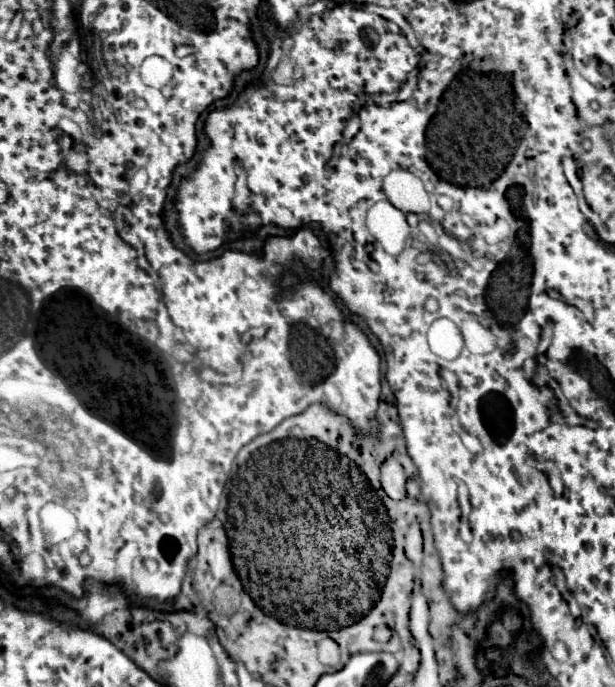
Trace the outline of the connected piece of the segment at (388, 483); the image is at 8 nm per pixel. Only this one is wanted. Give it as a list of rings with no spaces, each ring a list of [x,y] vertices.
[[[389,457],[387,461],[384,461],[381,471],[381,488],[390,498],[405,499],[407,481],[411,481],[411,479],[405,477],[405,469],[395,457]]]

